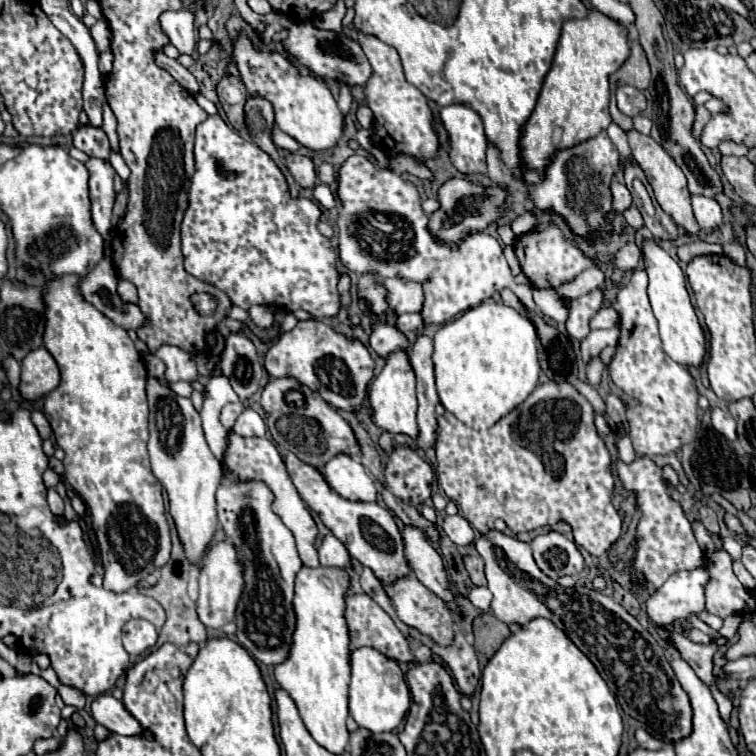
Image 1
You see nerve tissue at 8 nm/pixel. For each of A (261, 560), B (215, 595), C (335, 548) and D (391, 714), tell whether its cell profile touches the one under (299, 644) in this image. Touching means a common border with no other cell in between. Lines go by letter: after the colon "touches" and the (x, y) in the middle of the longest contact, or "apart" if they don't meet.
A: touches (295, 616)
B: apart
C: touches (333, 566)
D: touches (348, 684)

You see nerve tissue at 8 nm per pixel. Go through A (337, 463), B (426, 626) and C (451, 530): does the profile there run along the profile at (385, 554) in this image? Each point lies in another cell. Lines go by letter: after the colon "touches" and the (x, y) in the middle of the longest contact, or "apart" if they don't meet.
A: touches (340, 494)
B: touches (395, 577)
C: apart

